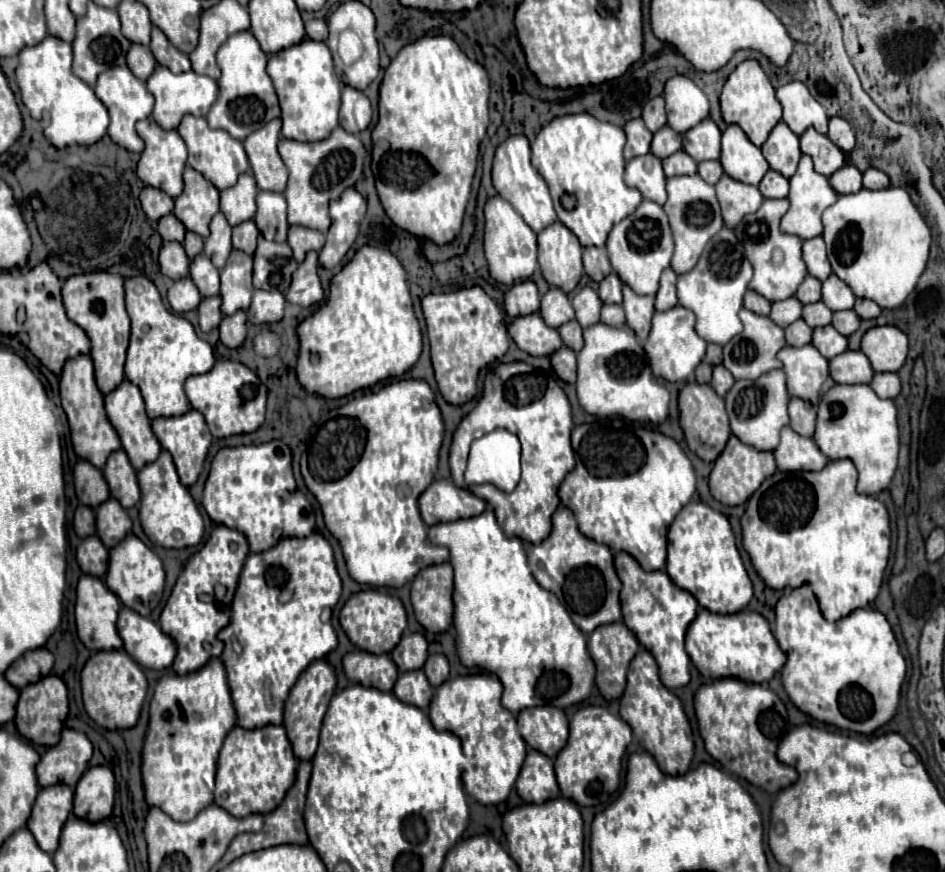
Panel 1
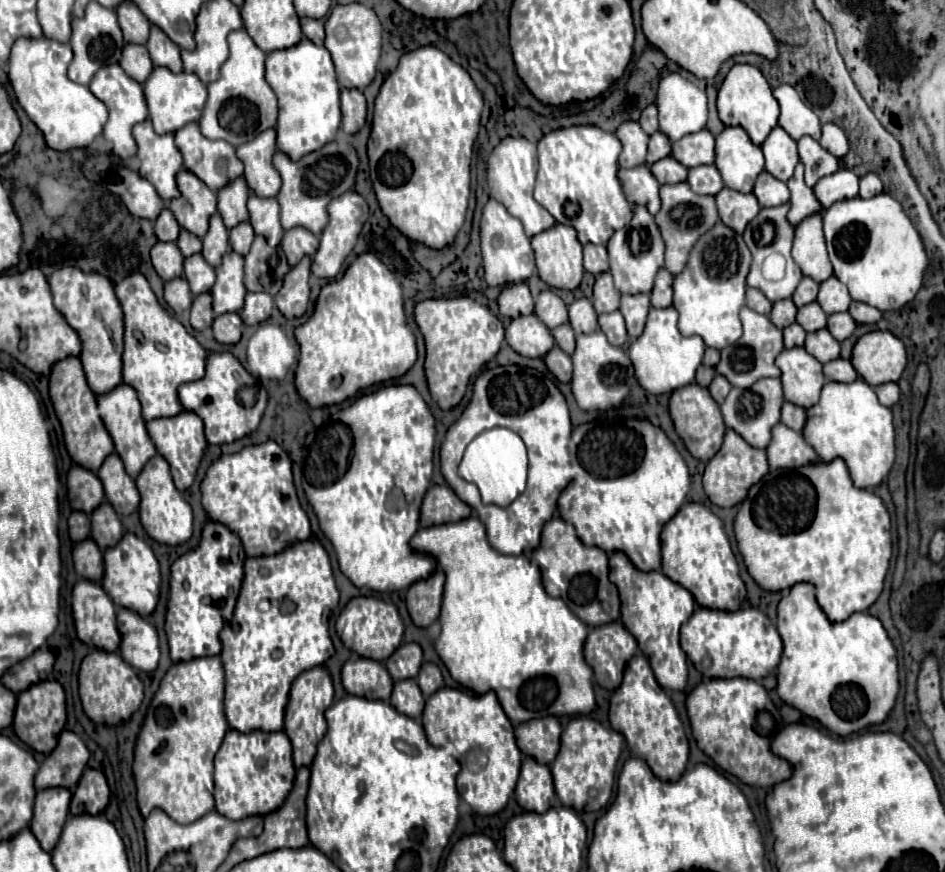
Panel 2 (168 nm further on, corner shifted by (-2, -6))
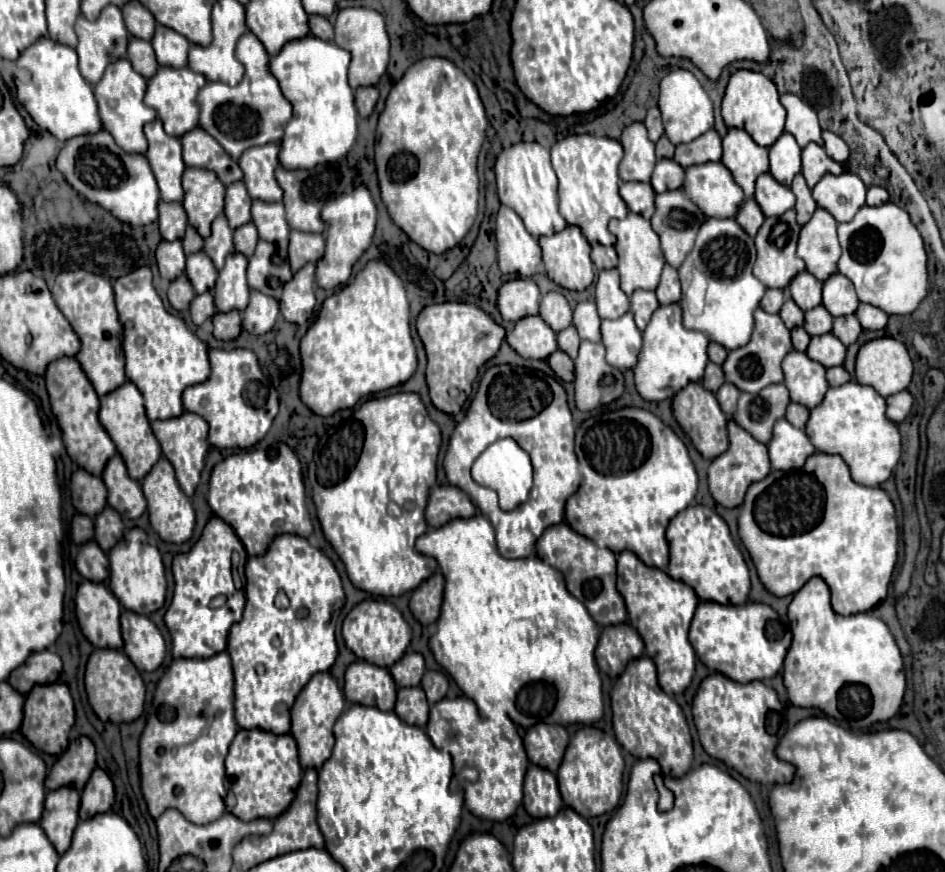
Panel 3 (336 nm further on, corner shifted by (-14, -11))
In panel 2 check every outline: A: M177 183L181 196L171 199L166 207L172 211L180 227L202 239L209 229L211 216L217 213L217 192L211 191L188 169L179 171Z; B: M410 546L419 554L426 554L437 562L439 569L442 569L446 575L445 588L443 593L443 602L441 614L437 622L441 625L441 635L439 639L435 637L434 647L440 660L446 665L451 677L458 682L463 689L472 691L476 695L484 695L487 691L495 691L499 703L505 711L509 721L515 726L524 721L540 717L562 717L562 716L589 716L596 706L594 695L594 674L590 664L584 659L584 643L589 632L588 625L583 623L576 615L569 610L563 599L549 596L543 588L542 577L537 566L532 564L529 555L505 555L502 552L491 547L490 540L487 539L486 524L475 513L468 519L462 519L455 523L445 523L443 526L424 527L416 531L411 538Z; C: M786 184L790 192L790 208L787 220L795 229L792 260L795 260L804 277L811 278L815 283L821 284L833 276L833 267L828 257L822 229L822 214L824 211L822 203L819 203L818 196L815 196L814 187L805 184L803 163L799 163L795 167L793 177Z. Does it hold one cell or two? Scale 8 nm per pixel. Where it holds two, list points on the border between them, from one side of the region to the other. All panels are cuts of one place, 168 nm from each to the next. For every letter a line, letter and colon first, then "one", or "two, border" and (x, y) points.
A: one
B: one
C: two, border (821, 214), (812, 214), (794, 228)

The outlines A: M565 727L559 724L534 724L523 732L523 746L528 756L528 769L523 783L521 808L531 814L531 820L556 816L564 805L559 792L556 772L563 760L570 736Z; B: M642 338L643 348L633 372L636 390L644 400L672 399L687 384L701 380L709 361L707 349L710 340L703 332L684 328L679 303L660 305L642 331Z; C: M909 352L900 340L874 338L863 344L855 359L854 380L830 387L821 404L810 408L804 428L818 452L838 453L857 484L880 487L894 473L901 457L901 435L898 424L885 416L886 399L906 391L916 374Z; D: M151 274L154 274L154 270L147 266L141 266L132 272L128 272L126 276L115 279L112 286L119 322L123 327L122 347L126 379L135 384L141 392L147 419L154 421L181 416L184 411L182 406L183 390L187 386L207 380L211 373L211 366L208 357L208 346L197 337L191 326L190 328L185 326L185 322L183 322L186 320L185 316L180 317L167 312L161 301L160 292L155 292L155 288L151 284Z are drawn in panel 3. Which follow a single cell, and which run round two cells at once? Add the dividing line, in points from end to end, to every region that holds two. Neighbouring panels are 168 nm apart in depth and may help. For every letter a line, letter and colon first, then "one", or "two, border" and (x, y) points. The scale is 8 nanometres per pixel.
A: two, border (529, 764), (539, 765), (555, 773)
B: one
C: two, border (854, 379), (862, 384), (870, 385), (886, 398)
D: one

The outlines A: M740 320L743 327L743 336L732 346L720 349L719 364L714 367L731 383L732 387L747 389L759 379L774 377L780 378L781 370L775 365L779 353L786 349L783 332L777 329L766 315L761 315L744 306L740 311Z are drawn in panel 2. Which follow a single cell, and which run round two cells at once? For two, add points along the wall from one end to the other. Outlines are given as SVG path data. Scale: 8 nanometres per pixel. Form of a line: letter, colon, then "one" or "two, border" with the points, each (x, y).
A: one

